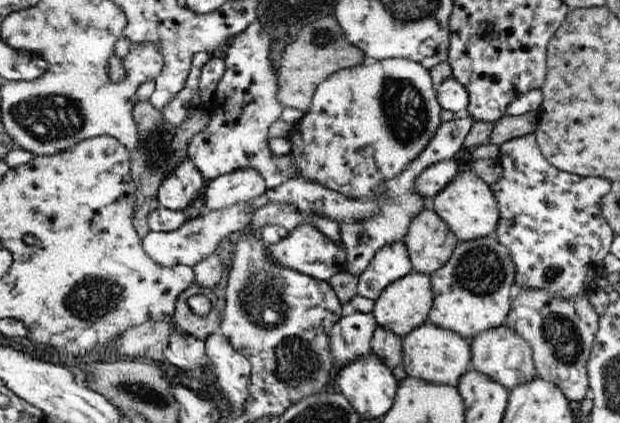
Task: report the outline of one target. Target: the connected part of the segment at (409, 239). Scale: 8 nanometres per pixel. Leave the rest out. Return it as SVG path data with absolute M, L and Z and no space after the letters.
M430 205L412 220L403 240L409 249L413 270L427 275L444 267L459 243L446 220Z

